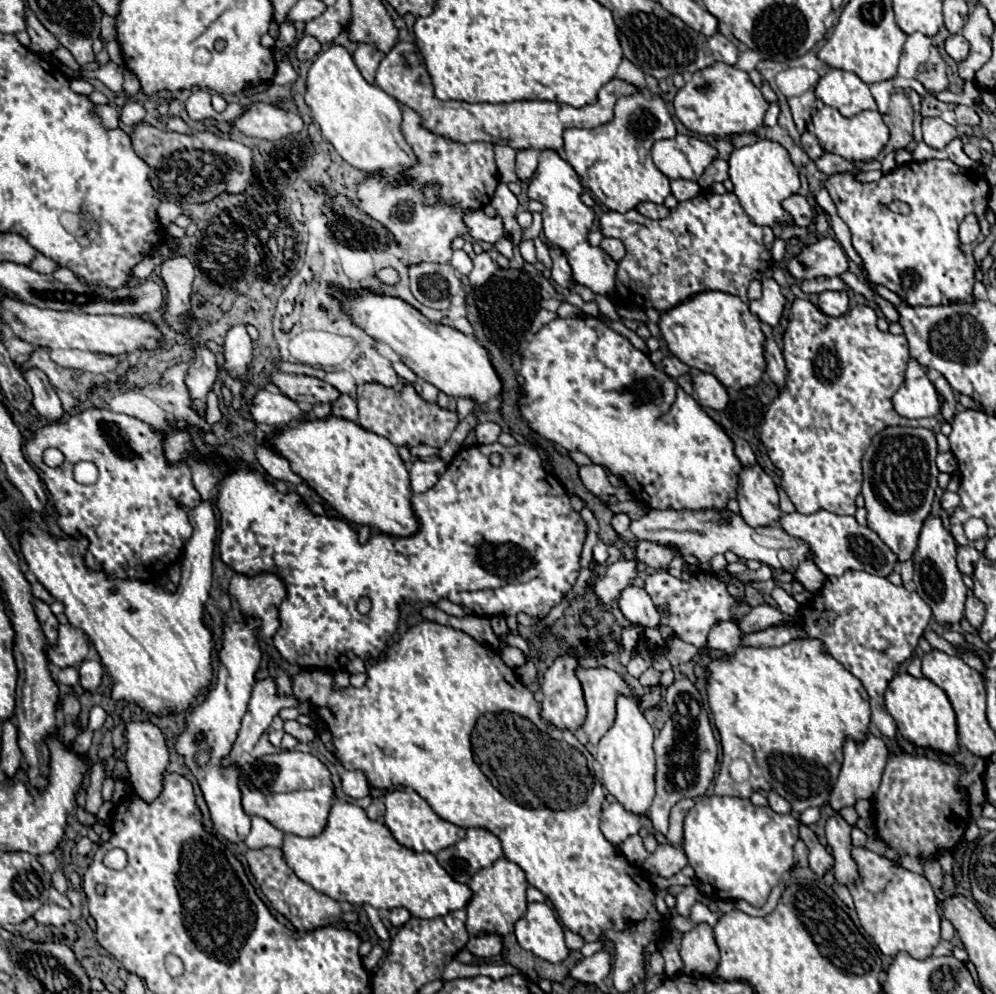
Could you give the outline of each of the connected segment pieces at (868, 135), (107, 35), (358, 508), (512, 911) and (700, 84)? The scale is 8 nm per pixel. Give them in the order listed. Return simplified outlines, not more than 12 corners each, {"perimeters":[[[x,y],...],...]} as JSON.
{"perimeters":[[[878,111],[812,113],[824,151],[876,159],[890,131]],[[104,15],[102,39],[116,39],[116,19]],[[330,415],[272,427],[346,521],[416,533],[396,447]],[[498,859],[470,881],[470,935],[508,935],[524,917],[526,875]],[[726,63],[692,73],[676,117],[704,137],[754,133],[768,103]]]}

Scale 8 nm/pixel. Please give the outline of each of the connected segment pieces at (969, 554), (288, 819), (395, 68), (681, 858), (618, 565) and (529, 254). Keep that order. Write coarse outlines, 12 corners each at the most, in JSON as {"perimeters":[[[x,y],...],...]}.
{"perimeters":[[[958,547],[958,569],[972,575],[980,553],[972,547]],[[310,753],[238,769],[242,807],[282,833],[324,829],[334,785]],[[414,43],[376,85],[458,143],[562,151],[568,127],[612,121],[636,87],[612,79],[592,105],[440,101]],[[660,843],[642,863],[646,873],[674,877],[688,865],[680,845]],[[620,557],[592,579],[600,601],[614,601],[638,573],[638,559]],[[532,239],[520,243],[520,255],[538,271],[544,265],[536,261],[536,247]]]}

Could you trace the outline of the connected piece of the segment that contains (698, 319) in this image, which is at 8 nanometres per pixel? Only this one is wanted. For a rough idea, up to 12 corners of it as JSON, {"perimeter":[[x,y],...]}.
{"perimeter":[[730,293],[662,311],[672,355],[724,387],[766,369],[764,333]]}

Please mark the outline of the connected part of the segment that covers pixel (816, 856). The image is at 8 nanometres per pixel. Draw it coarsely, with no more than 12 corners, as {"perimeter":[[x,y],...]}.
{"perimeter":[[801,824],[799,837],[808,845],[809,867],[824,875],[832,855],[818,843],[812,830]]}

